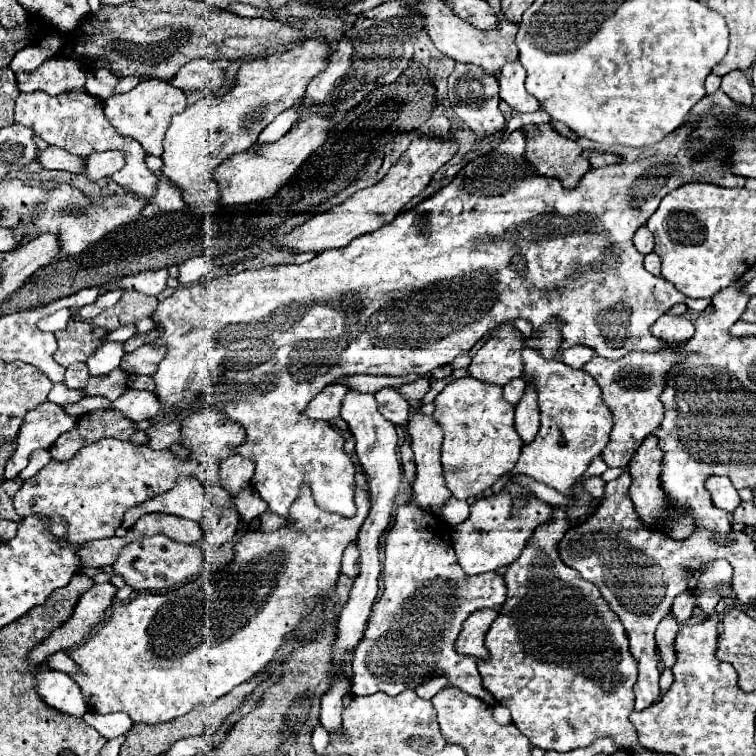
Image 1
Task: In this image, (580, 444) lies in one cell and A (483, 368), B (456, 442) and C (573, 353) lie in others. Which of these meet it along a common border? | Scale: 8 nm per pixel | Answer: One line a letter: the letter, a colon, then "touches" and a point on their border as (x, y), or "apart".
A: touches (521, 361)
B: touches (517, 459)
C: touches (569, 365)

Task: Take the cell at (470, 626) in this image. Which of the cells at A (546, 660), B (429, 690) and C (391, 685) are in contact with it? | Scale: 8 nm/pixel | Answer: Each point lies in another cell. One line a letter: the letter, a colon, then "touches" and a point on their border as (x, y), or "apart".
A: touches (485, 635)
B: apart
C: touches (457, 649)

